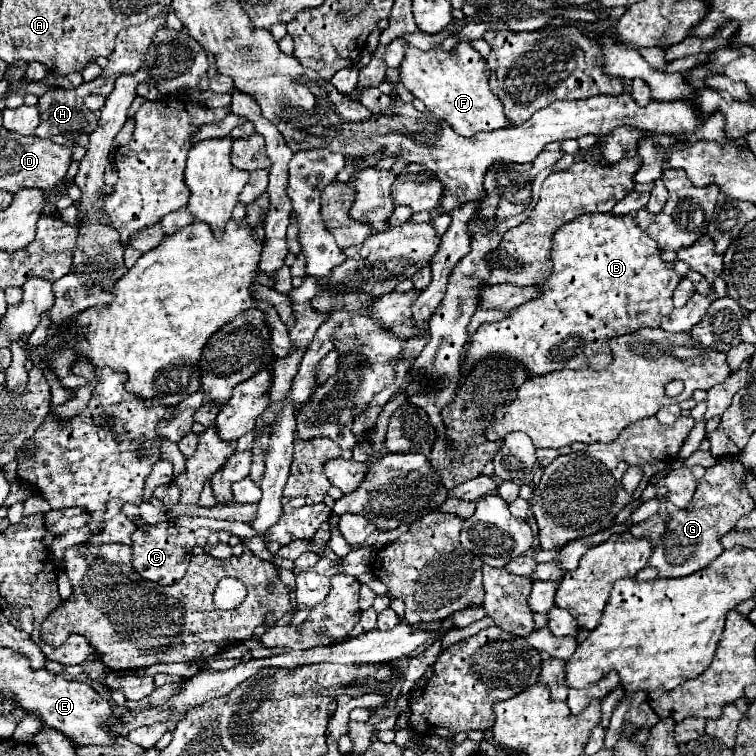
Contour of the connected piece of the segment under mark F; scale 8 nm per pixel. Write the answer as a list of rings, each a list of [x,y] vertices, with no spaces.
[[[460,41],[454,51],[442,51],[440,45],[434,45],[430,51],[408,47],[404,63],[398,69],[402,85],[458,135],[468,137],[478,131],[494,131],[510,125],[502,101],[490,93],[490,69],[470,43]]]

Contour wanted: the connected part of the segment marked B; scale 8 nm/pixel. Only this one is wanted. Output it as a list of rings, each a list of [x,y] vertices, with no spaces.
[[[590,213],[576,217],[552,235],[550,261],[552,273],[542,283],[534,285],[540,291],[538,297],[508,311],[506,319],[484,323],[476,333],[472,333],[466,343],[468,355],[462,361],[458,383],[462,383],[466,375],[488,357],[516,361],[526,367],[528,375],[544,375],[556,369],[604,369],[610,363],[608,341],[642,327],[660,327],[662,317],[670,315],[674,309],[672,293],[682,279],[672,263],[660,259],[656,243],[636,225],[632,215]]]

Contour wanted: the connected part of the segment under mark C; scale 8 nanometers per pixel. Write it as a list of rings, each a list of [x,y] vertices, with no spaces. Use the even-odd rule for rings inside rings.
[[[164,521],[164,523],[155,525],[142,525],[132,533],[134,569],[148,581],[154,581],[158,585],[174,585],[184,577],[194,545],[196,545],[194,533],[177,526],[172,521]]]

